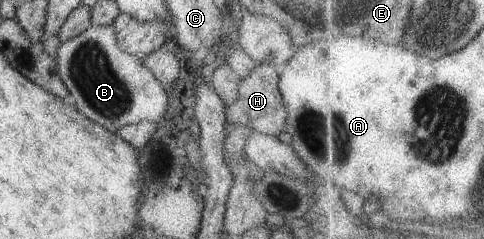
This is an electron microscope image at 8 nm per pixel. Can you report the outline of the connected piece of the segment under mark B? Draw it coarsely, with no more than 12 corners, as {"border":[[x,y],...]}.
{"border":[[90,24],[59,44],[60,79],[111,133],[164,120],[168,88]]}

